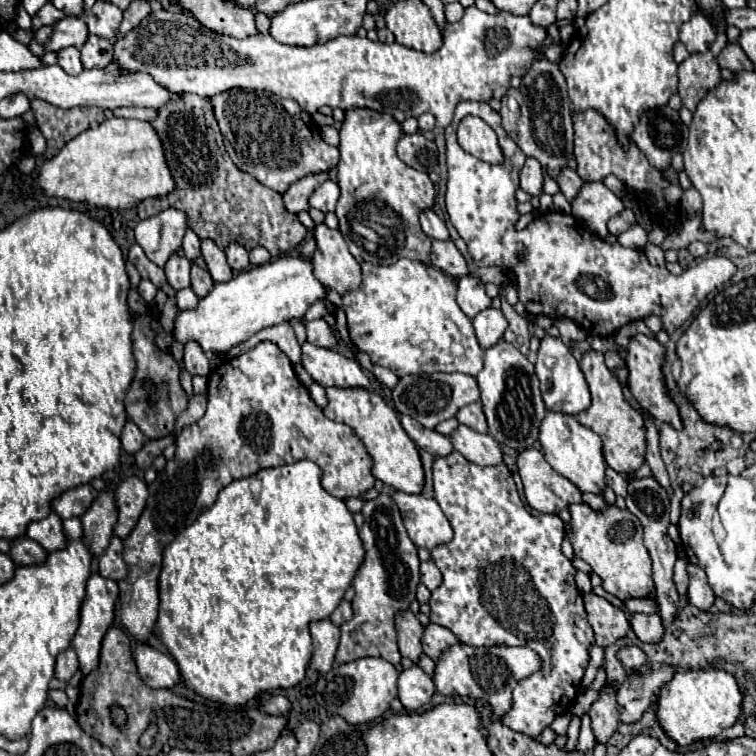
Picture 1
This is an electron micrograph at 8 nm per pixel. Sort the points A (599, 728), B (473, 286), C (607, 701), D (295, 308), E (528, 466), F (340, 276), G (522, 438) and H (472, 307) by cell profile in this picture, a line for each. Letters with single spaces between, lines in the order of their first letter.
A C
B H
D
E
F
G

